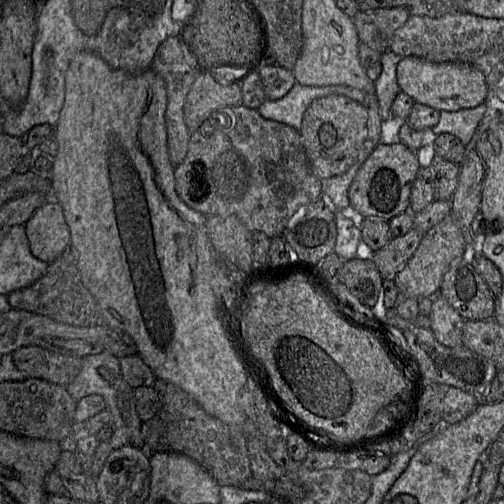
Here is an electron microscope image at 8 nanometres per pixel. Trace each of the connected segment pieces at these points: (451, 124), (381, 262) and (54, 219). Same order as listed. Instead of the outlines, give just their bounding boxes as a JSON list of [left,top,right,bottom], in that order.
[[431,102,486,146],[370,228,426,279],[25,199,71,264]]

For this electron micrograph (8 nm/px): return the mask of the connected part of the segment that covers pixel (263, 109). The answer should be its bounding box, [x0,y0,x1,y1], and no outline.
[258,83,366,130]

